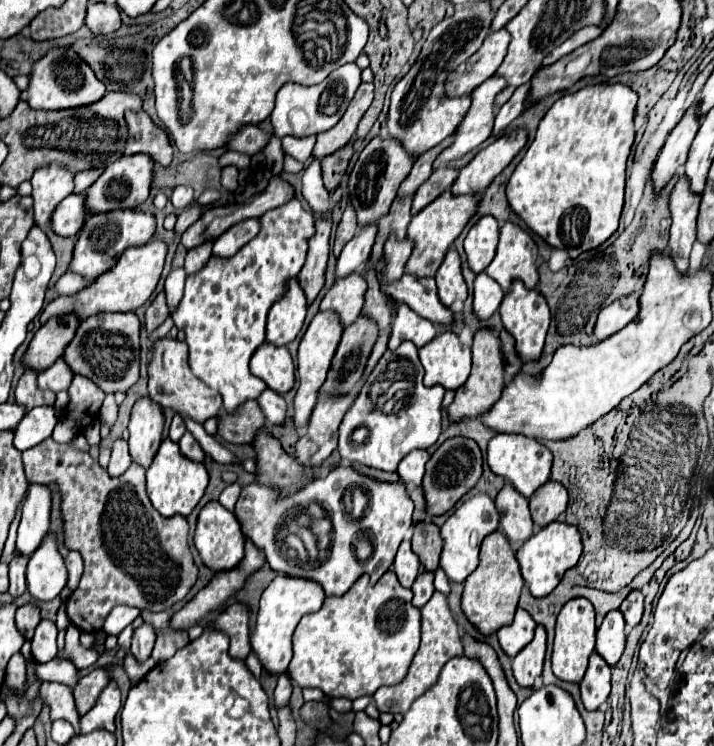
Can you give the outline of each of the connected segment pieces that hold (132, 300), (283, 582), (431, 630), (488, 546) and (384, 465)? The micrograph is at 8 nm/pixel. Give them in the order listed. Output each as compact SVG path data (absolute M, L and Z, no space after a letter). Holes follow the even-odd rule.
M150 241L148 245L142 245L142 247L128 247L122 253L120 261L108 273L100 275L94 285L90 285L88 289L82 289L76 297L58 297L52 303L48 303L40 313L40 323L46 323L50 317L64 317L68 313L80 313L80 317L86 319L100 311L128 313L138 309L150 299L150 295L158 285L164 261L166 261L166 251L168 247L164 241Z
M276 575L272 583L266 587L260 599L256 627L250 633L250 647L256 653L262 669L268 675L280 675L288 669L288 663L292 659L292 633L298 625L298 621L306 613L314 613L324 603L324 589L312 581L294 579L294 577L280 577Z
M434 593L432 599L420 609L422 613L422 641L420 641L420 647L410 663L410 669L404 677L402 683L394 685L394 687L384 687L384 689L378 689L374 693L374 703L378 707L378 711L382 713L406 713L412 705L412 701L416 701L426 689L430 689L436 679L438 679L438 673L442 671L444 663L450 661L452 657L460 657L462 655L462 641L460 641L460 633L458 633L458 627L456 627L456 621L448 609L448 603L446 603L446 597L442 593Z
M500 531L492 533L488 541L484 541L480 549L480 565L478 569L464 581L462 591L462 611L466 619L484 635L496 633L500 627L510 625L514 619L514 611L518 607L520 591L524 587L524 579L520 575L520 567L516 561L516 555L508 541L504 541L504 535Z
M404 341L396 351L388 349L368 375L360 395L340 423L340 457L350 463L356 461L366 467L392 473L402 457L410 451L430 449L436 443L442 427L440 403L444 397L444 389L440 389L440 385L434 389L424 387L422 377L424 367L420 365L418 349L412 347L410 341ZM356 427L368 427L370 431L368 439L362 445L350 443L350 435Z

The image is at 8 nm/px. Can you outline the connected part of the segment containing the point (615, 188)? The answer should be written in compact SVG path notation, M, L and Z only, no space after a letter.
M590 85L560 97L538 125L536 137L514 169L506 197L510 209L550 247L564 249L570 259L598 249L616 229L624 205L624 169L634 143L634 109L638 95L628 85Z

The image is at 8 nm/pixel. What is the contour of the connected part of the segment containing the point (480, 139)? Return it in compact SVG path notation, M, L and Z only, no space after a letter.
M490 77L486 79L480 87L476 87L472 91L472 105L464 117L464 121L458 125L454 137L456 143L450 145L440 159L436 159L436 169L452 159L458 159L462 155L466 155L470 149L482 145L490 135L492 135L492 127L494 127L494 117L496 117L496 109L494 109L494 99L496 95L506 89L508 83L504 77Z

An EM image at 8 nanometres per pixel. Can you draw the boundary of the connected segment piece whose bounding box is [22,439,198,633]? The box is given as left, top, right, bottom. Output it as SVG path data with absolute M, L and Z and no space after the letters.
M46 439L36 447L22 453L26 479L30 483L56 483L60 489L60 519L64 523L64 545L74 549L84 559L84 573L76 593L66 601L68 617L72 625L86 633L98 633L106 615L116 605L128 605L146 611L166 611L174 603L186 597L190 587L196 583L198 569L188 549L188 523L184 517L160 517L146 495L146 477L140 465L132 463L130 469L120 477L110 477L98 461L88 453L78 451L74 445L60 445L54 439Z

